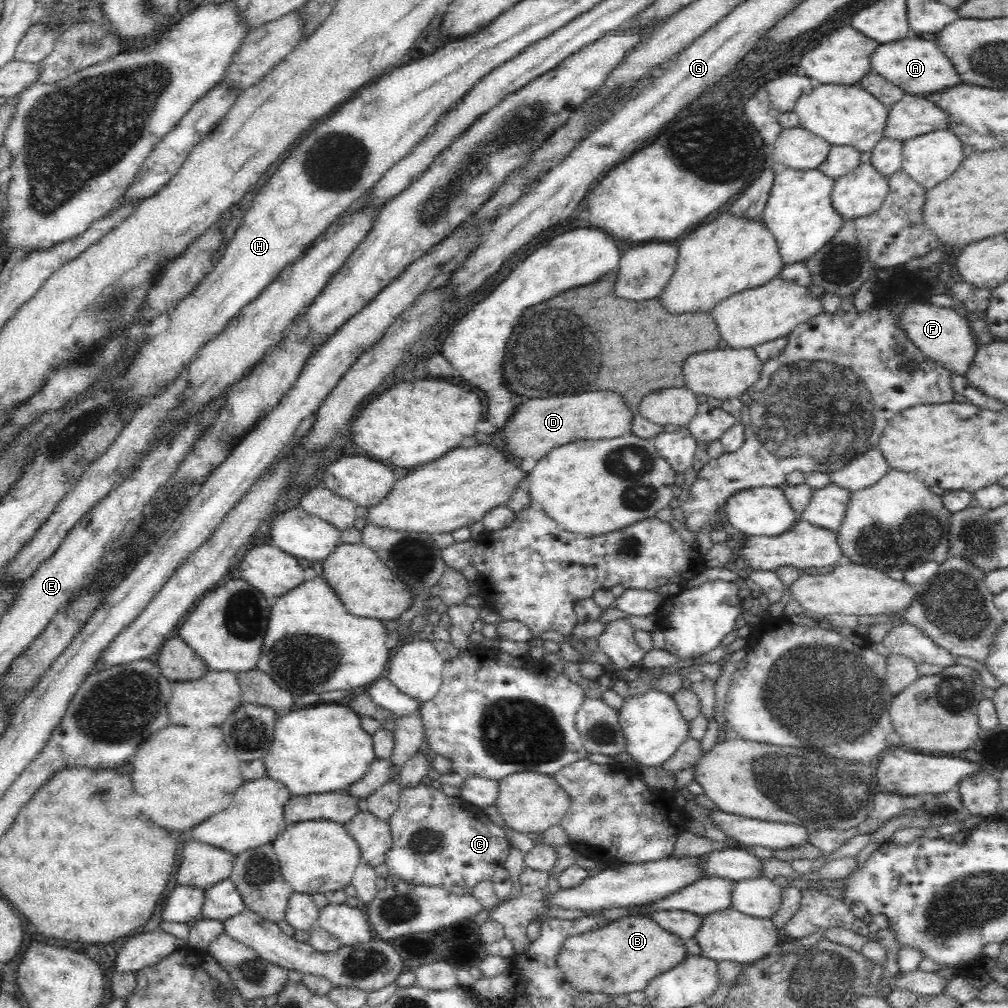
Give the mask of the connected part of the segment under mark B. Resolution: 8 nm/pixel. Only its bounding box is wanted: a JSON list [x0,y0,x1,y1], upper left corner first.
[557,914,688,998]

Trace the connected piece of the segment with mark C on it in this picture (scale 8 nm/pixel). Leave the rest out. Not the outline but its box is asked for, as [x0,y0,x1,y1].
[385,781,513,896]

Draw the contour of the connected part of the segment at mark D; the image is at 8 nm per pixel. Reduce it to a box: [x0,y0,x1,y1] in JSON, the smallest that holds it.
[500,392,637,460]

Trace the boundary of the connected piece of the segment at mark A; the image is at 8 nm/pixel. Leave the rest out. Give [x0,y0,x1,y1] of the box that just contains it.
[870,36,962,97]

